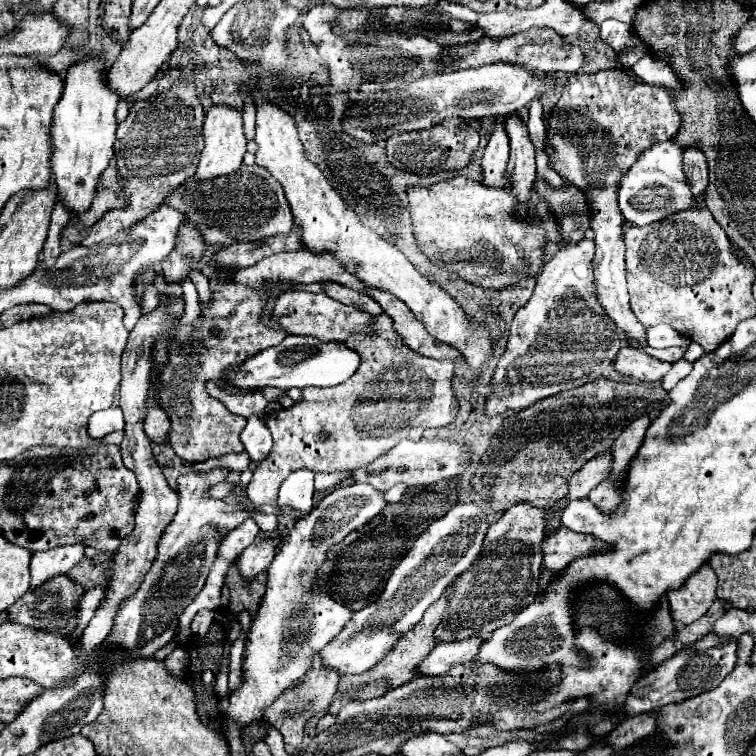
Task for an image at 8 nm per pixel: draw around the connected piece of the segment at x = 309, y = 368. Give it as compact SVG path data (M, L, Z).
M286 335L286 339L276 345L260 351L252 359L248 359L244 365L234 369L234 375L230 381L236 387L252 387L252 389L264 389L268 385L282 387L282 389L304 389L304 387L332 387L340 385L346 379L350 379L356 369L360 367L360 355L358 351L352 351L350 347L344 347L342 341L324 341L312 339L308 335Z

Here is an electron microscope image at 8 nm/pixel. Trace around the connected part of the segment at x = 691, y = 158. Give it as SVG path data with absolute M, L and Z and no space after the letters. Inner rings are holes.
M688 147L684 151L684 173L696 195L702 195L708 185L708 165L706 155L698 147Z

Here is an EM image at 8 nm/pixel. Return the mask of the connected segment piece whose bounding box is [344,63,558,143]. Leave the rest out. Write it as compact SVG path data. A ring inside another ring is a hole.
M492 63L478 69L462 69L452 73L436 73L422 77L418 81L384 81L384 83L364 83L348 99L348 113L344 117L344 129L354 139L364 139L364 143L374 143L388 139L400 131L430 129L446 117L500 117L520 111L530 105L530 101L552 93L556 89L556 79L550 73L532 71L510 63Z

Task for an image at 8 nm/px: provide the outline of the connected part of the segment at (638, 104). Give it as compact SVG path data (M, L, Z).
M606 69L598 73L582 73L582 75L572 75L562 91L562 97L558 103L552 107L552 119L548 121L548 141L552 143L552 159L550 167L562 175L568 183L578 187L586 203L590 207L590 225L594 231L594 243L596 243L596 253L594 253L594 279L596 279L596 295L604 311L614 319L618 329L630 339L636 339L642 347L646 347L646 329L644 325L632 315L630 309L630 299L628 299L628 289L626 289L626 277L624 277L624 217L620 215L618 207L618 187L622 175L640 159L640 153L644 153L652 143L662 143L670 141L676 131L680 129L680 113L676 111L672 103L672 95L658 85L650 85L644 81L638 81L636 77L628 75L626 71L620 69Z

